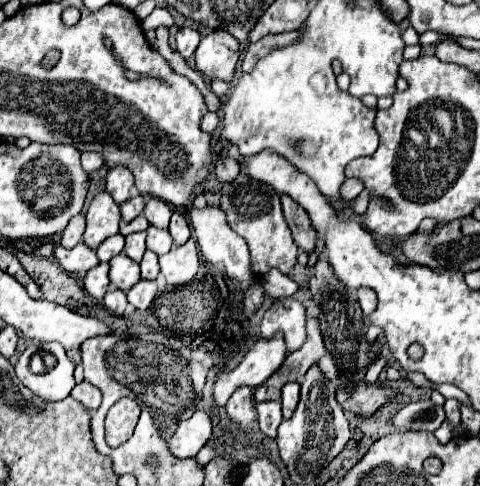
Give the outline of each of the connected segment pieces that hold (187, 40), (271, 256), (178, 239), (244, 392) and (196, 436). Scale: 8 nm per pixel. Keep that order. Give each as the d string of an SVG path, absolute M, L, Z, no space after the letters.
M180 28L178 34L176 34L176 46L178 46L178 52L188 60L194 50L198 48L198 42L200 42L200 34L194 30L194 28Z
M238 174L232 182L228 182L222 188L220 208L226 212L226 220L228 220L230 228L248 242L252 272L258 278L268 274L272 268L278 268L282 274L288 274L294 268L298 246L294 244L294 240L290 236L290 228L282 216L278 192L274 192L264 182Z
M174 212L168 232L170 232L170 236L174 238L176 244L184 244L190 238L190 226L186 222L186 216L182 216L180 212Z
M248 386L238 388L228 404L226 404L226 412L230 416L230 420L238 422L240 426L250 426L256 420L256 404L252 400L252 390Z
M198 410L192 414L192 418L178 422L176 432L168 440L168 448L176 458L194 458L208 442L210 434L212 424L208 414Z

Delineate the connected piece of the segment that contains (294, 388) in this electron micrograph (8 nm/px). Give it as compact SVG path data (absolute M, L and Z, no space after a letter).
M288 382L282 388L282 412L284 418L290 418L298 406L298 398L300 398L300 384L298 382Z

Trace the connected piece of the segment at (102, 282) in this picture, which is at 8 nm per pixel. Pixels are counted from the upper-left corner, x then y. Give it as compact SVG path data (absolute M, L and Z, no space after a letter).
M98 264L92 270L88 270L86 278L84 278L84 288L90 296L94 298L104 298L106 288L108 288L108 264Z

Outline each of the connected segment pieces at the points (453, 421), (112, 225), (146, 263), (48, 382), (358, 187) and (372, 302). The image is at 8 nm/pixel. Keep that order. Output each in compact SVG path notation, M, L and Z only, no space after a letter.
M448 398L444 402L444 412L446 412L446 422L434 432L434 436L444 444L448 442L448 434L452 434L452 430L460 424L460 402L454 398Z
M100 192L92 200L88 212L86 212L86 232L84 232L84 244L96 250L108 236L118 234L120 224L120 208L112 200L110 194Z
M146 250L146 252L144 252L144 258L142 258L142 262L140 262L140 268L142 268L142 278L144 278L144 280L156 280L156 276L160 274L158 256L156 256L152 250Z
M36 344L28 346L16 366L14 372L20 378L20 382L30 388L36 396L42 396L46 400L62 400L70 394L74 388L74 362L66 356L64 348L60 344L54 344L54 356L56 356L56 366L44 374L32 374L30 372L30 358L36 352Z
M348 178L340 190L342 190L340 194L342 194L346 200L352 200L352 198L356 198L356 196L364 190L364 186L362 186L362 182L356 180L356 178Z
M358 288L358 302L362 306L365 319L368 319L377 307L377 294L371 288Z

